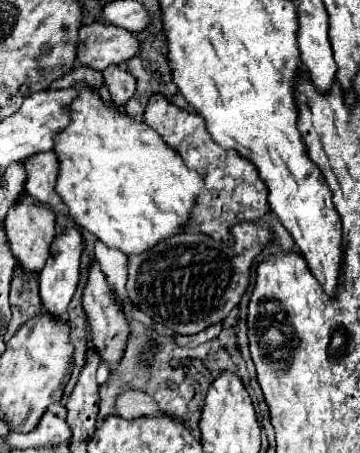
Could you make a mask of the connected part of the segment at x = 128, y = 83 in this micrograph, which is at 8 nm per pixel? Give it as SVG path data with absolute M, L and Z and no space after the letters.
M110 64L102 74L104 74L104 84L108 86L114 104L122 106L134 96L136 80L130 72L122 70L118 64Z

